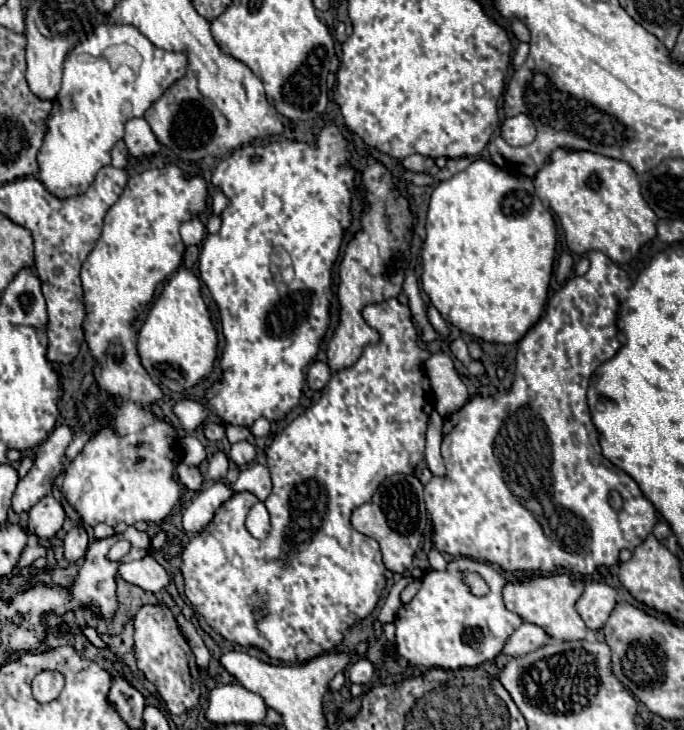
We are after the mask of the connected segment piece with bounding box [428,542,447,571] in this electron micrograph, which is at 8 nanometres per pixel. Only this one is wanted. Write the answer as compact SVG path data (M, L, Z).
M431 542L431 551L428 554L428 559L435 570L443 571L447 568L447 560L445 560L441 552L437 552L433 542Z

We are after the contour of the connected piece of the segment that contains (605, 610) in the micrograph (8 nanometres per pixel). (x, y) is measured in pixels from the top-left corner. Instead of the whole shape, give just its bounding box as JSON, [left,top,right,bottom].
[577,582,617,630]

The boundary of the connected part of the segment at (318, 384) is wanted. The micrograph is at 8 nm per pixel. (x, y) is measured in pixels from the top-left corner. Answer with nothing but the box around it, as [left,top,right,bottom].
[307,360,331,392]

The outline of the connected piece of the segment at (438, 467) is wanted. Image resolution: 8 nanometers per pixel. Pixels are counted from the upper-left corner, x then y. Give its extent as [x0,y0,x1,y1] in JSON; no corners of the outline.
[425,410,445,476]

